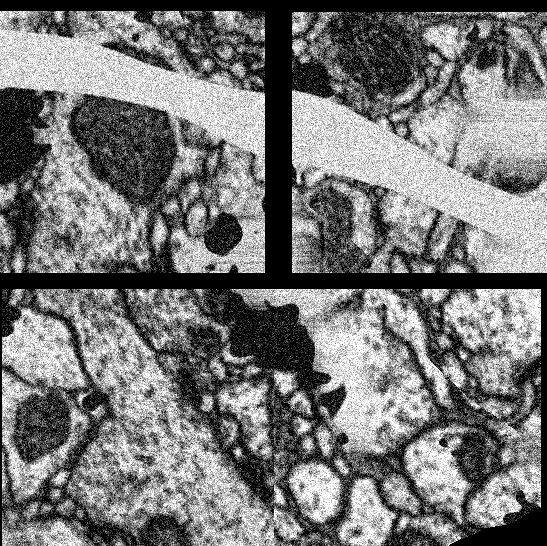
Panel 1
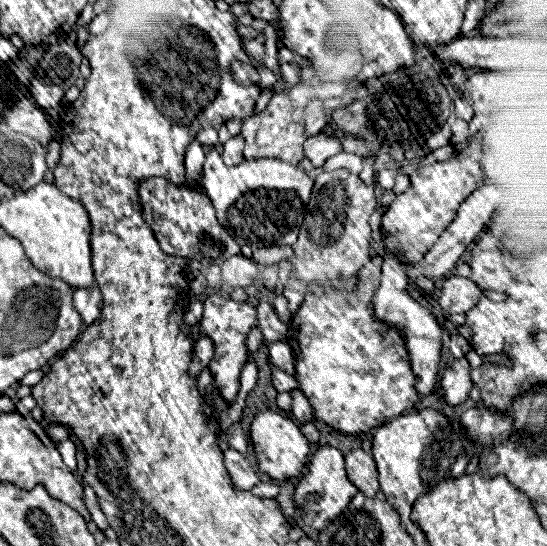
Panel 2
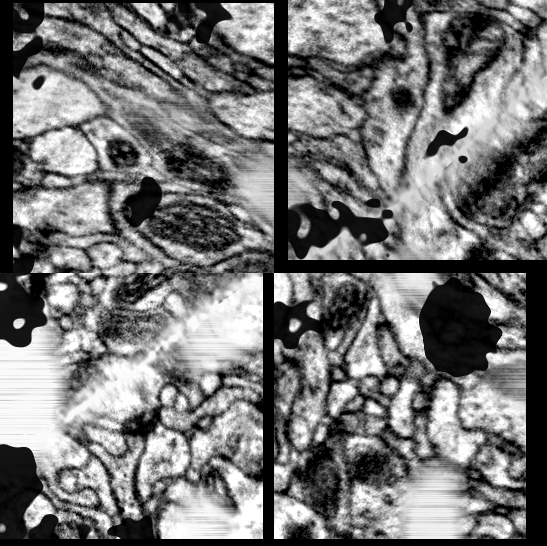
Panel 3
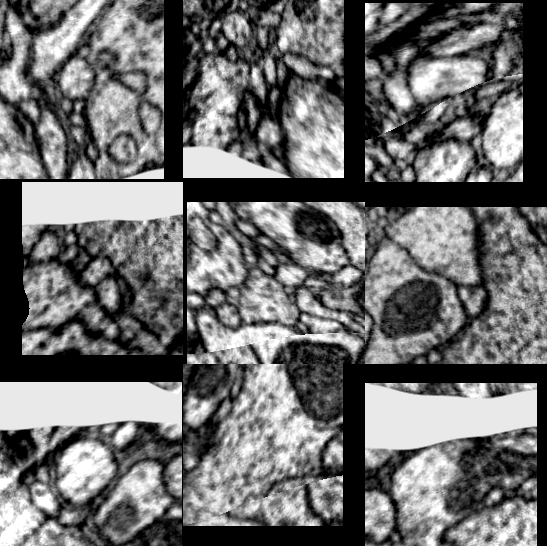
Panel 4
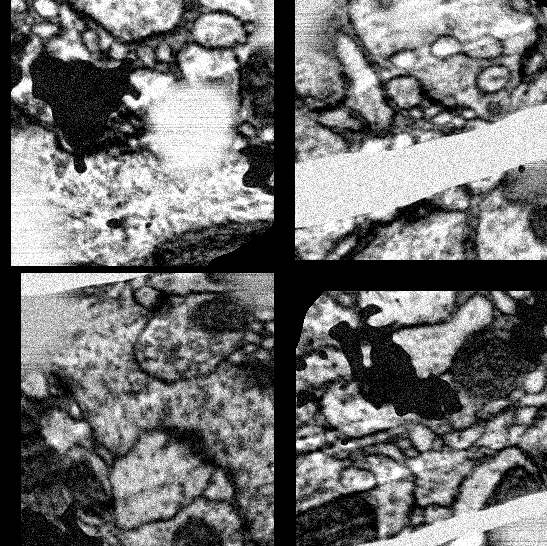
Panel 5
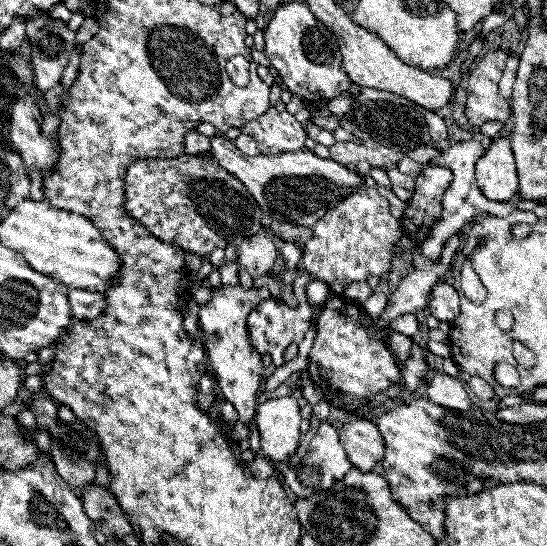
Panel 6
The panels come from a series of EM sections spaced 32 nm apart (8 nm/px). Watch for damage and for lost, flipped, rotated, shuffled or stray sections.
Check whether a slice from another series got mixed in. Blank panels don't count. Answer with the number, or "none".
3

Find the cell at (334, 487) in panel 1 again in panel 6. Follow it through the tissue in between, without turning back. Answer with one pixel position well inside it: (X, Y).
(279, 423)

